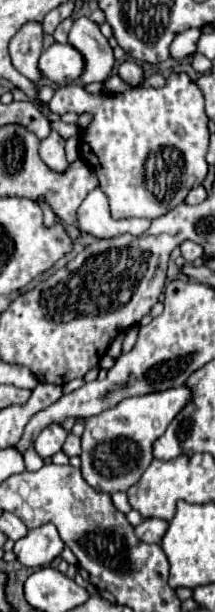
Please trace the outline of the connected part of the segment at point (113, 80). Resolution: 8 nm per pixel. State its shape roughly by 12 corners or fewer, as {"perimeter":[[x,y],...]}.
{"perimeter":[[111,75],[105,83],[109,93],[121,93],[131,89],[117,75]]}

